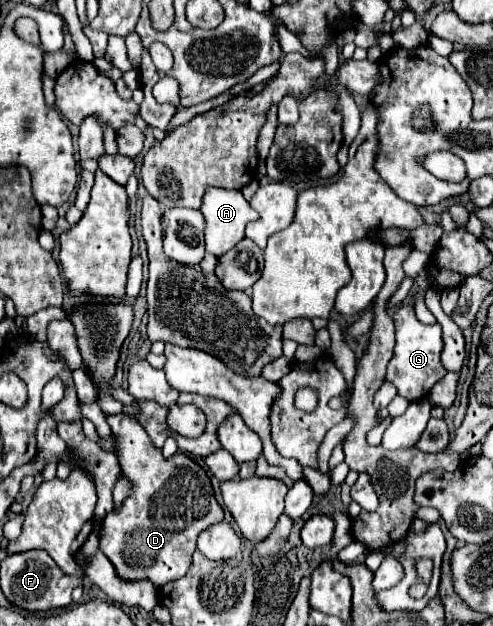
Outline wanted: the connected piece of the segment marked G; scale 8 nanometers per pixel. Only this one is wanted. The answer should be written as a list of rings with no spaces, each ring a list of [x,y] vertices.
[[[400,306],[394,312],[394,324],[396,324],[396,346],[394,346],[394,356],[388,362],[386,380],[392,382],[398,394],[408,402],[426,400],[432,386],[446,374],[446,368],[442,366],[442,360],[440,360],[440,354],[444,348],[442,328],[438,322],[430,326],[418,322],[412,306]]]

